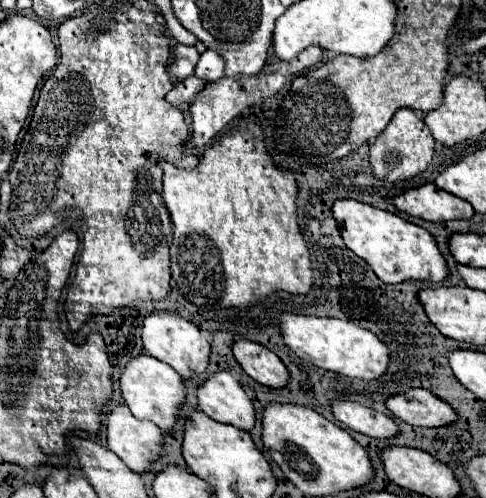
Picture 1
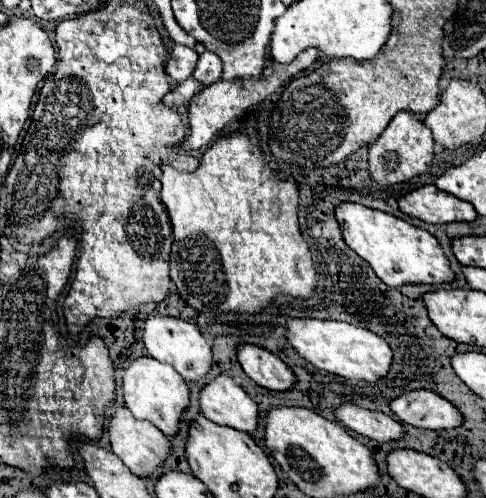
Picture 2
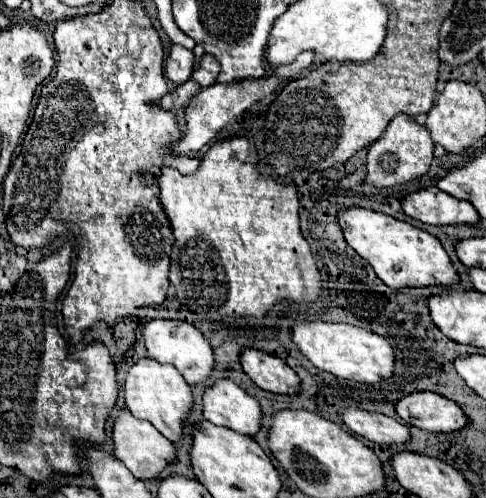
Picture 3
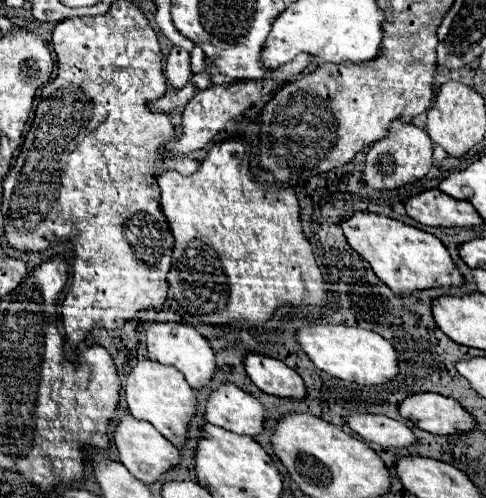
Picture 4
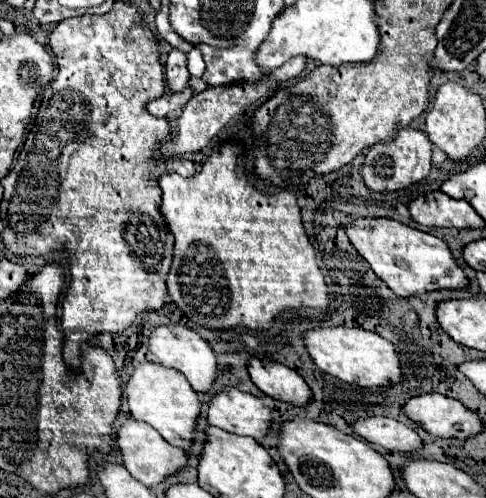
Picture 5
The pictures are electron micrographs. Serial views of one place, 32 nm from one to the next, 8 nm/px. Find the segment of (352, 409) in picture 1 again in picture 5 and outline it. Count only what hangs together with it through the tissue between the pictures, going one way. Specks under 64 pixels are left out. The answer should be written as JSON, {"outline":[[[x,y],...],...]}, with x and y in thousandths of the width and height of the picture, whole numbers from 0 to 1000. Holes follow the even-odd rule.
{"outline":[[[794,835],[737,839],[724,847],[724,855],[749,884],[798,904],[848,908],[848,904],[860,904],[868,892],[864,876],[848,859]]]}

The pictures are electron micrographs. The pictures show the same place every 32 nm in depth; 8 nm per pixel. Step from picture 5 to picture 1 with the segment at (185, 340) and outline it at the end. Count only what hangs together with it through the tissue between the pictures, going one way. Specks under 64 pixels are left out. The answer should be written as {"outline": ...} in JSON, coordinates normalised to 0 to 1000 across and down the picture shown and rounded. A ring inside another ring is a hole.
{"outline":[[[313,627],[292,651],[292,687],[309,715],[350,731],[374,759],[395,759],[428,739],[432,691],[416,675],[412,659],[362,627]]]}

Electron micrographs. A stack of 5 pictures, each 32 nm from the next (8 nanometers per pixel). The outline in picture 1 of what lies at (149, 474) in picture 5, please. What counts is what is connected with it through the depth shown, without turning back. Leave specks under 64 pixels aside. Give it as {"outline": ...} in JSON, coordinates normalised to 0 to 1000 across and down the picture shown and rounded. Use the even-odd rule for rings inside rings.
{"outline":[[[255,807],[218,831],[222,900],[276,948],[305,944],[309,928],[325,920],[333,904],[329,876],[333,863],[321,851],[276,839]]]}

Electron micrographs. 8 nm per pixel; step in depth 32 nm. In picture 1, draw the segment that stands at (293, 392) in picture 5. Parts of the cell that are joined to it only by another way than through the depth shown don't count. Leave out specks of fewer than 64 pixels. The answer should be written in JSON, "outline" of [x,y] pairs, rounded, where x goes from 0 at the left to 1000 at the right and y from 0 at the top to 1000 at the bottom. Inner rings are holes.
{"outline":[[[494,675],[477,691],[477,707],[494,735],[502,739],[502,747],[519,755],[527,767],[556,779],[580,779],[593,771],[588,735],[547,695]]]}

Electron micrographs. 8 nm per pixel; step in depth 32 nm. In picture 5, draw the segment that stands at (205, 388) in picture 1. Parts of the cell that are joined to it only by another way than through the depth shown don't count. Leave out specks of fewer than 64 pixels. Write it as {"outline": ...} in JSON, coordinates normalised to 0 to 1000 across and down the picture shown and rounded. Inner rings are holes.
{"outline":[[[461,779],[428,811],[428,847],[465,867],[535,884],[556,855],[556,823],[519,791]]]}

